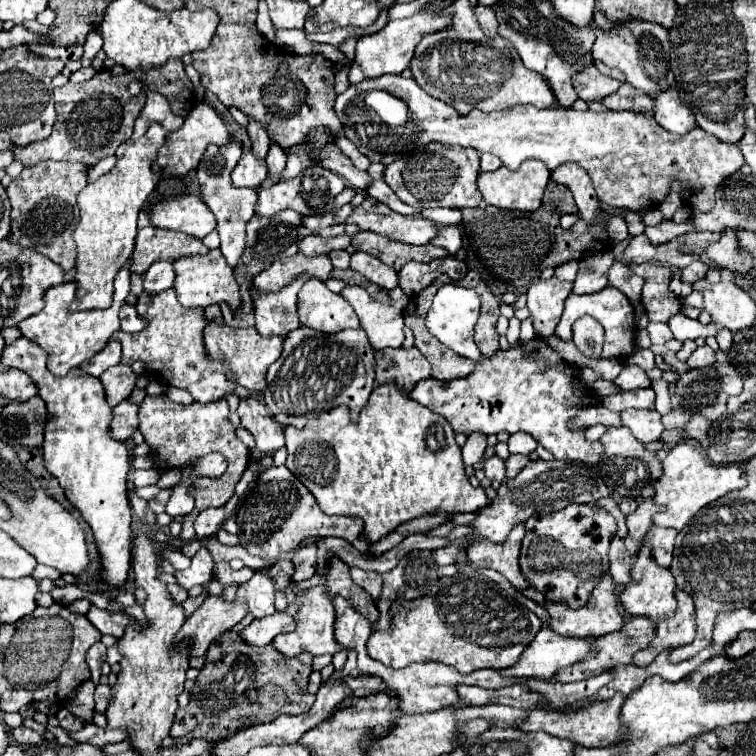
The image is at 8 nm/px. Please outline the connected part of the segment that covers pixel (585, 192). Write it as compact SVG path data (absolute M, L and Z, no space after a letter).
M578 164L558 166L552 172L552 180L570 188L570 192L574 196L574 202L576 202L576 206L580 210L580 218L590 222L590 220L596 218L596 214L602 212L600 206L598 206L598 196L596 196L594 188L592 188L592 182L586 176L586 172L580 170Z

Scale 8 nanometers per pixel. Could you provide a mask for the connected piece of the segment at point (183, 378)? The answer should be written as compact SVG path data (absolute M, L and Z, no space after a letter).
M174 289L166 290L156 296L140 294L136 302L136 310L140 318L144 318L148 324L142 332L136 334L124 334L112 336L112 340L122 344L122 364L132 364L136 360L142 360L146 366L146 372L154 374L154 378L160 374L160 378L168 386L176 386L182 390L188 390L196 402L212 402L218 398L224 398L228 392L236 392L242 400L250 396L250 392L236 382L228 380L224 362L208 360L208 354L204 350L202 342L202 330L206 326L204 310L196 308L182 308L178 302Z

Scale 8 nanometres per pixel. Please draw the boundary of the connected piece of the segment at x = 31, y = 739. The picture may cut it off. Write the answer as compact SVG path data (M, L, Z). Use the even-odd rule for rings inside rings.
M26 726L14 728L14 730L12 730L12 738L14 738L14 742L16 742L18 746L38 746L38 744L44 742L44 738L42 738L38 732L34 732L34 730L26 728Z

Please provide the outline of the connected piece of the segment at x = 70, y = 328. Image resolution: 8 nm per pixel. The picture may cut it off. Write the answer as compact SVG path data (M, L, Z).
M126 264L116 280L114 280L114 302L110 308L106 310L90 310L90 312L70 312L70 302L74 300L76 294L76 284L68 282L68 284L60 284L60 286L52 286L52 290L48 290L48 294L44 294L44 308L34 314L32 318L26 318L24 322L18 324L18 330L22 332L24 338L36 342L40 348L44 348L48 352L48 370L54 376L66 376L68 370L80 366L84 360L92 358L94 354L98 354L108 338L120 330L120 306L126 304L126 296L130 292L130 264Z

